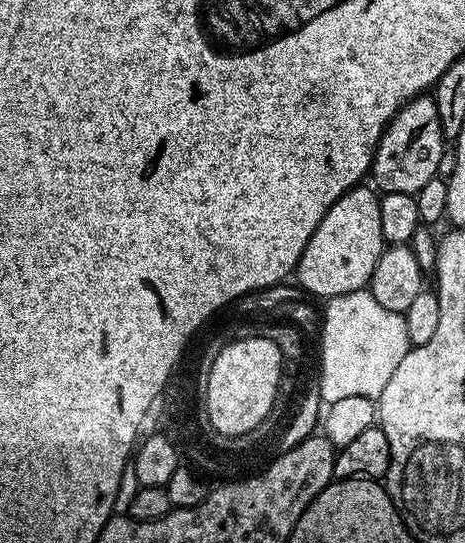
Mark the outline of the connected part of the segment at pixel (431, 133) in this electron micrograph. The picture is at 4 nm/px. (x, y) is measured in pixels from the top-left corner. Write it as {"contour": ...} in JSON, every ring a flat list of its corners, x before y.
{"contour":[[419,96,411,102,401,106,398,114,382,138,374,148,374,161,372,163,373,185,382,194,392,192,404,192,405,194,417,194,428,180,432,180,439,173,438,165,442,162,442,136,440,113,433,97]]}

